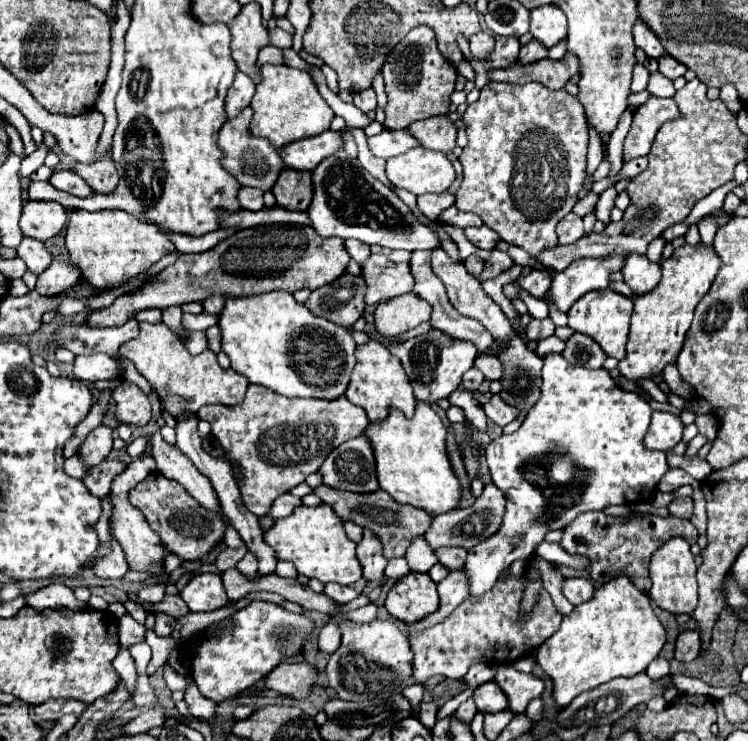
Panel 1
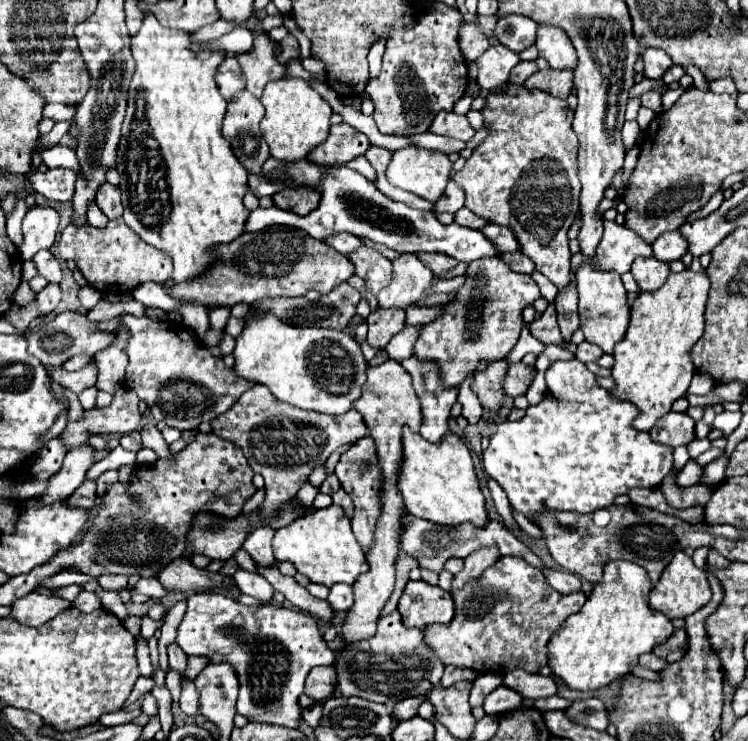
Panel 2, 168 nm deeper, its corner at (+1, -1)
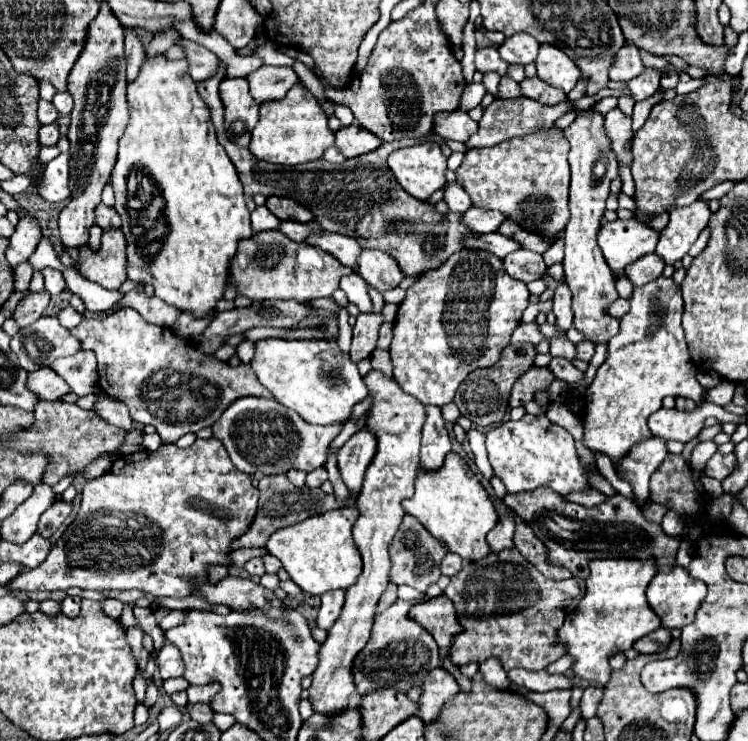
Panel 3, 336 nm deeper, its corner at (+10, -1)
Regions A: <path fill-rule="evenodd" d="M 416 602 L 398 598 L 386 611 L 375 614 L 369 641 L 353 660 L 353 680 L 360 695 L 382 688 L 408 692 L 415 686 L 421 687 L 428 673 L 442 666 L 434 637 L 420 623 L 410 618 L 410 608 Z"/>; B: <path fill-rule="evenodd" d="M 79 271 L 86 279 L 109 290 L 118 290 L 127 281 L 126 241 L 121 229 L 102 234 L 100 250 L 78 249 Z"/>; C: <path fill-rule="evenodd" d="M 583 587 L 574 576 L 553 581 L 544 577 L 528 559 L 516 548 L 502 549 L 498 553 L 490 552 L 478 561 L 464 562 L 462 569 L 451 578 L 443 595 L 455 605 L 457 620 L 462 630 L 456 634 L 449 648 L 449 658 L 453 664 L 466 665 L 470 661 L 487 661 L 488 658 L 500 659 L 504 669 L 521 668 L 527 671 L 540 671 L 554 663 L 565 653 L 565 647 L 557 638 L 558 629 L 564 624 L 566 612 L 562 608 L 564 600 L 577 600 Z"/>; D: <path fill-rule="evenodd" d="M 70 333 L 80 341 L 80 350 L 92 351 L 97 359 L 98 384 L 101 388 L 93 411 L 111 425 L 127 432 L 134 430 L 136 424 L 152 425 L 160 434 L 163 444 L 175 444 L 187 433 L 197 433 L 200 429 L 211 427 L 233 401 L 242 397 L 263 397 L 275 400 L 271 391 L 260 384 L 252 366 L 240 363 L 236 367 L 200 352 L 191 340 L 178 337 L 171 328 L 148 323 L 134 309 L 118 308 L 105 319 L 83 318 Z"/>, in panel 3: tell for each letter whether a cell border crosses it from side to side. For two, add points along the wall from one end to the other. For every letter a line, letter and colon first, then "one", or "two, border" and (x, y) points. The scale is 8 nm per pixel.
A: one
B: one
C: one
D: two, border (101, 392), (103, 391), (119, 400), (128, 409), (129, 417), (135, 424)

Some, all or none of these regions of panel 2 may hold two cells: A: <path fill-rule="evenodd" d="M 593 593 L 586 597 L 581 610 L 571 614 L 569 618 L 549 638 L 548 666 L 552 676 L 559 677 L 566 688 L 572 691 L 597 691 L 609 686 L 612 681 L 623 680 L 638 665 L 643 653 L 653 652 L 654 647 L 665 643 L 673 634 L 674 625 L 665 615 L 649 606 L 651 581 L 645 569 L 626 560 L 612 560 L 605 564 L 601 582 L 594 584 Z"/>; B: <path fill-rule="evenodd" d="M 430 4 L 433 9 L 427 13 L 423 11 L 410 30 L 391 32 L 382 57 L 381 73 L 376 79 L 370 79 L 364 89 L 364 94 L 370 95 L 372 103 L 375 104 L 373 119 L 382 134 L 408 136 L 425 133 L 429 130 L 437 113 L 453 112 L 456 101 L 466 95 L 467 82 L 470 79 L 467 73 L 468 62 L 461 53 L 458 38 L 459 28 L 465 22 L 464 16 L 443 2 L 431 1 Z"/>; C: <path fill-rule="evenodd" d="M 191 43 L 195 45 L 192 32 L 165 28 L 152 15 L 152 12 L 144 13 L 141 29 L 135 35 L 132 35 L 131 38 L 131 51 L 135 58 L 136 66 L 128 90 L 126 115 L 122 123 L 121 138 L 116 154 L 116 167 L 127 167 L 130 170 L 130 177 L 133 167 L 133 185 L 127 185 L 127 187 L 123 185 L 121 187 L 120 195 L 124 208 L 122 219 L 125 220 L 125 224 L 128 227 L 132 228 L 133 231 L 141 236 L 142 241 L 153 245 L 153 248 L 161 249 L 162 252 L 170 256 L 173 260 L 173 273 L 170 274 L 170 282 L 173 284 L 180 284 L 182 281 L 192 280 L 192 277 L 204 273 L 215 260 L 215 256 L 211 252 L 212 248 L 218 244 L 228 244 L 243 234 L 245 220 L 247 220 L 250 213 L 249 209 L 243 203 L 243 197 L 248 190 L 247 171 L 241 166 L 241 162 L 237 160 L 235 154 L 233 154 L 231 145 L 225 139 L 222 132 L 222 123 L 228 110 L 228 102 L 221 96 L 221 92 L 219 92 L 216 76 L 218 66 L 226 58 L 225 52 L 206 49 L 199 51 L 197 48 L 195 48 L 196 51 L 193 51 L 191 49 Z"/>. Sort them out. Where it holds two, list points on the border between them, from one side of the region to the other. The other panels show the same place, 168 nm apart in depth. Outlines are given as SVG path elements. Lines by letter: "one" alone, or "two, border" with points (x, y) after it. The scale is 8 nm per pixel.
A: one
B: one
C: one

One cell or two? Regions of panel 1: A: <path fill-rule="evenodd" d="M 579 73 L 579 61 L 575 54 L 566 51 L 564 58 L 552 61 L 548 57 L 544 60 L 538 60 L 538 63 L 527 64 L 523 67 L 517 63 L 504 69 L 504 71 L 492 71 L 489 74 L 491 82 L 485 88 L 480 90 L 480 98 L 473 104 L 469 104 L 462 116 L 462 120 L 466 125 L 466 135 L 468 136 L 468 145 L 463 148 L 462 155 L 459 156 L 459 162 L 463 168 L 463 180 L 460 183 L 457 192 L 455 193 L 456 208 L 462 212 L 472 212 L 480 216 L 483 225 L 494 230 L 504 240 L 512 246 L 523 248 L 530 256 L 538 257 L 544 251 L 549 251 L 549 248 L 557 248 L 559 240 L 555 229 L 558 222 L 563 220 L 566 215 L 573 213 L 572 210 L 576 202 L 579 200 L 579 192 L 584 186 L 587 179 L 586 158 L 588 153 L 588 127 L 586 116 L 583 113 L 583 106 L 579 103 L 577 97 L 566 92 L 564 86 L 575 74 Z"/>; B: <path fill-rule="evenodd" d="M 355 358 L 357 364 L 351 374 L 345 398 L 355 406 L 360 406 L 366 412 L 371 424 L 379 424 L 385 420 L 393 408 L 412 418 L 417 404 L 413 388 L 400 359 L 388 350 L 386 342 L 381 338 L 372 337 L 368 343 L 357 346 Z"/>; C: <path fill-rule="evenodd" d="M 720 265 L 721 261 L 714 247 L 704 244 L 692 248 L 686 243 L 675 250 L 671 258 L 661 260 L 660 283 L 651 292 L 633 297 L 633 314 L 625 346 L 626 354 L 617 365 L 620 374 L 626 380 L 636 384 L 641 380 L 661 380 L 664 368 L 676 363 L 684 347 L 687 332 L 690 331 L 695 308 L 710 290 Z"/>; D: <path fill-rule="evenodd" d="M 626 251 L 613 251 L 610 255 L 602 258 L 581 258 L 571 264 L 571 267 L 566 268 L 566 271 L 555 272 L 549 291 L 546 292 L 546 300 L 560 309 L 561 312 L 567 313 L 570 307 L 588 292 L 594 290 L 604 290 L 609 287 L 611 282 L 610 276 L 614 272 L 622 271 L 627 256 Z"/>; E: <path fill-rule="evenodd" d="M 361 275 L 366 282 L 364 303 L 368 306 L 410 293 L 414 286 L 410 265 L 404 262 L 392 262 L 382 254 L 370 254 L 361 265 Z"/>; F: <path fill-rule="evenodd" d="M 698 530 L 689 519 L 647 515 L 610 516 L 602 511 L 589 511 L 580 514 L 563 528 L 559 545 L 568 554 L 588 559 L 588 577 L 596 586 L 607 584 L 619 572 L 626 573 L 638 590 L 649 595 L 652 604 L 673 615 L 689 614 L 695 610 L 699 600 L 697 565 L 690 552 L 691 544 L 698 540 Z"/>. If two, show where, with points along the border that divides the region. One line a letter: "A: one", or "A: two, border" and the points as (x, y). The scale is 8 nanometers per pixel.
A: two, border (491, 82), (494, 80), (520, 84), (538, 82), (550, 89), (562, 89)
B: one
C: one
D: one
E: one
F: two, border (690, 544), (678, 536), (670, 538), (651, 556), (648, 567), (651, 580), (649, 594)

